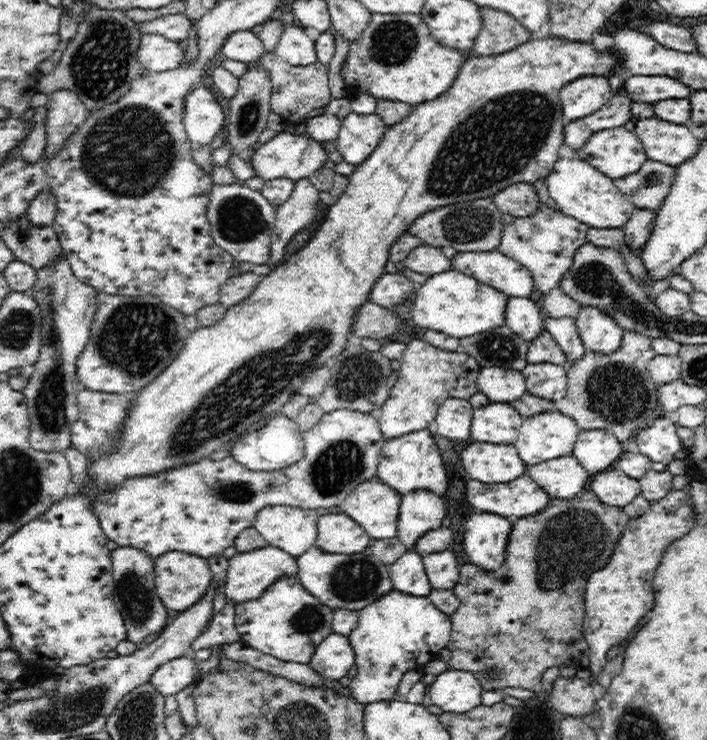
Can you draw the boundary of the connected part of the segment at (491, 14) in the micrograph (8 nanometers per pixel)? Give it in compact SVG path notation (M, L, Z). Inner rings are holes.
M481 8L483 26L472 49L481 56L510 52L532 40L532 34L507 13Z

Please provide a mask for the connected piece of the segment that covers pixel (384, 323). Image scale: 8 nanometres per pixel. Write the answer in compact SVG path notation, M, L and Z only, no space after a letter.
M366 302L353 316L352 333L358 338L380 339L405 328L406 323L391 309L373 302Z

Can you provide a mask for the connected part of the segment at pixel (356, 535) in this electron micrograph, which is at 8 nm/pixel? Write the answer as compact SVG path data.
M324 514L318 520L315 547L330 554L362 553L372 538L346 514Z

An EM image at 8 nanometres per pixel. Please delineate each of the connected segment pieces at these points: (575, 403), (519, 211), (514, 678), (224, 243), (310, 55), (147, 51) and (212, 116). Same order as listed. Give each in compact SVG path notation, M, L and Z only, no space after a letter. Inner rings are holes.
M632 330L623 332L621 345L610 354L587 350L582 358L567 365L567 392L555 403L557 410L574 419L582 431L610 431L621 443L634 438L658 408L658 386L647 369L656 355L652 339Z
M516 183L497 192L492 197L498 210L515 217L532 216L542 203L530 183Z
M591 491L585 494L578 494L571 499L561 499L552 497L549 500L548 506L545 510L540 511L538 514L525 516L524 518L513 520L512 532L510 532L509 542L506 548L506 560L504 564L496 570L487 571L472 563L465 563L459 567L459 579L454 586L453 591L456 597L460 600L460 606L456 612L451 616L452 634L447 648L452 652L451 659L447 661L447 666L454 670L465 670L474 673L474 676L480 681L484 691L497 690L500 688L524 688L524 690L532 690L538 692L541 688L542 673L547 668L552 666L572 666L577 670L582 668L588 669L590 666L590 653L588 643L584 639L583 633L583 620L585 618L585 594L587 579L590 574L594 574L596 570L602 570L608 562L608 558L612 556L614 547L620 540L624 526L628 524L629 516L623 512L619 507L604 505ZM488 672L495 672L493 677L488 677Z
M245 184L213 185L208 208L209 236L238 262L268 264L271 251L271 234L275 225L275 206L266 197Z
M288 25L274 51L291 66L309 66L317 62L315 42L306 36L302 28Z
M143 34L136 56L145 70L160 73L179 68L185 60L185 50L183 43L160 34Z
M196 87L186 95L184 101L182 122L188 139L198 148L209 146L216 136L224 135L225 132L224 112L214 97L214 93L213 88Z

